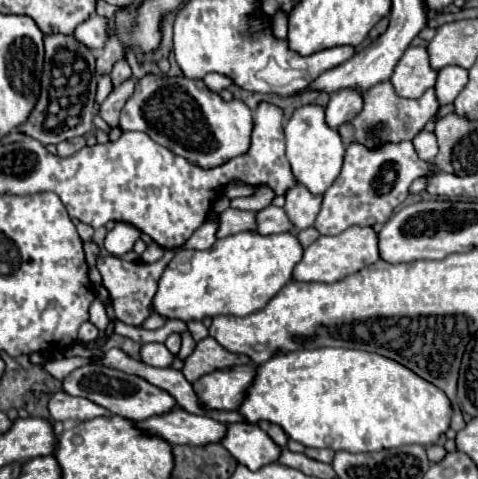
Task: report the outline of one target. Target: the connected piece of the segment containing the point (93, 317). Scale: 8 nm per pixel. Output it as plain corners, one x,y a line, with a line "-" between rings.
96,298
94,300
94,304
90,306
90,322
98,328
98,330
106,330
106,326
108,326
108,322
110,322
110,318
108,318
108,314
106,314
106,308
104,308
104,304

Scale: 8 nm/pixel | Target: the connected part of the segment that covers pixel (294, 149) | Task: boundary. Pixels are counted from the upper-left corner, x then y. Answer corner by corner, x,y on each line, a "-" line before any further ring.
316,104
298,108
286,122
284,134
286,134
286,158
290,162
296,184
306,186
316,196
324,194
338,178
344,158
344,144
340,140
340,134
326,126
324,108

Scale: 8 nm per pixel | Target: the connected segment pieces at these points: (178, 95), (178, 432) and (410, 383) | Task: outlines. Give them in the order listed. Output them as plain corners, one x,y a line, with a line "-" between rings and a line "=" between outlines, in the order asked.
152,74
144,76
142,80
138,80
132,98
126,102
126,106
120,114
120,130
146,132
152,140
156,140
170,152
186,158
188,162
192,162
204,170
212,168
212,166
222,166
224,162
228,162
228,158
246,154
248,146
250,146
252,126
254,126
254,116
242,100
224,102
216,92
210,92
202,80
188,80
184,76
178,76
178,78
152,76
=
178,408
164,416
154,416
146,422
140,422
138,428
146,430
148,434
162,436
170,444
188,444
188,446
206,446
222,442
226,434
226,424
216,422
210,416
188,414
186,410
=
316,348
276,354
266,364
260,364
254,384
248,388
246,400
240,406
240,412
252,424
258,420
268,420
282,426
282,430
292,440
304,446
332,448
334,452
346,450
358,454
408,444
436,444
438,438
450,428
452,402
440,388
424,382
424,378
420,378
406,366
392,362
390,358
384,358
380,354
348,348

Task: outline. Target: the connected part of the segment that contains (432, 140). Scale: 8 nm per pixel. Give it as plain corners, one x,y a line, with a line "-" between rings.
420,132
416,138
414,138
414,148
418,152
418,156
426,162
432,162
434,156
438,154
438,142
436,142
436,136
430,134
430,132

